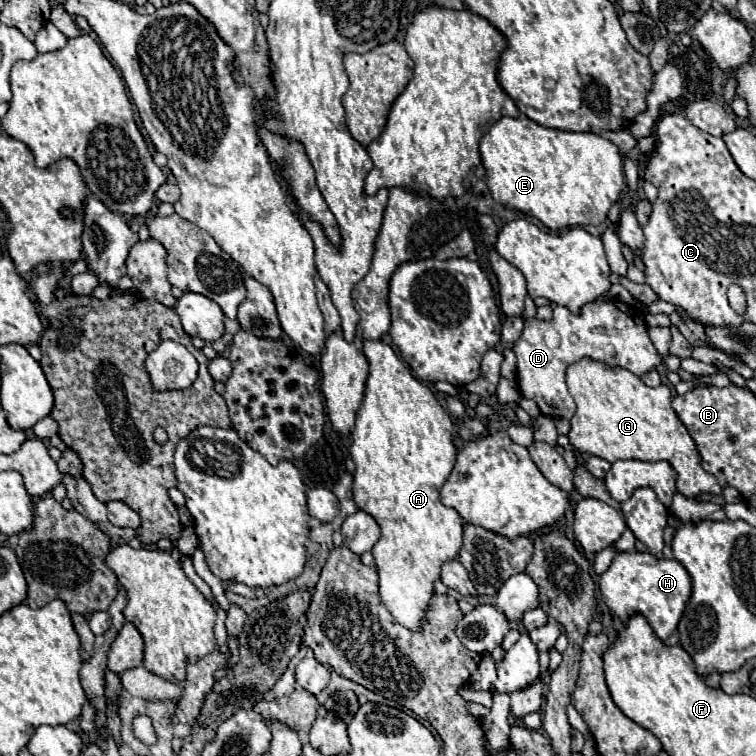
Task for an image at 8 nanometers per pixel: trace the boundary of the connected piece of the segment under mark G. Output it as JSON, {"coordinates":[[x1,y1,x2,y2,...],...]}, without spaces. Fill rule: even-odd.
{"coordinates":[[581,359,567,369,567,387,577,403,567,437,579,453,597,455,609,463,619,459,669,461,677,471,677,491,681,495,689,499,697,499,701,493,723,495,719,481,703,469,695,441,673,411,669,387,647,387,631,371,611,369,593,359]]}

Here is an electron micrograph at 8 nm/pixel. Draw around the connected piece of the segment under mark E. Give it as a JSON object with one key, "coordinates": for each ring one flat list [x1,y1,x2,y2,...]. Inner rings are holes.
{"coordinates":[[501,117,481,139,481,157,487,169,487,185,495,203,521,211,539,219,553,231,563,231,575,225,601,225,607,219,611,205,619,199,625,177,623,157,619,149,597,133,575,133,543,127,529,117]]}

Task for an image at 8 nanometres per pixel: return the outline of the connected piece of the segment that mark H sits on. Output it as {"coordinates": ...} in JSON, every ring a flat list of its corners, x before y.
{"coordinates":[[617,553,611,567,599,577,601,601,609,607,611,615,623,625,631,615,643,615,653,633,665,641,675,629,683,615,683,609,691,597,691,577,677,559,657,559,651,553]]}

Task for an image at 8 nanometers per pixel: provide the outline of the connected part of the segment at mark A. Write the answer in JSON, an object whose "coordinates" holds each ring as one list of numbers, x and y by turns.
{"coordinates":[[367,341,363,353,369,361,369,379,351,431,349,451,357,465,353,495,357,507,369,513,381,527,381,537,371,551,379,573,381,603,397,623,411,631,423,631,423,619,433,597,433,585,441,579,441,567,457,559,459,547,463,545,463,519,459,519,457,511,439,503,439,487,445,483,455,463,455,445,451,441,453,421,437,403,431,389,409,373,391,345,383,341]]}

